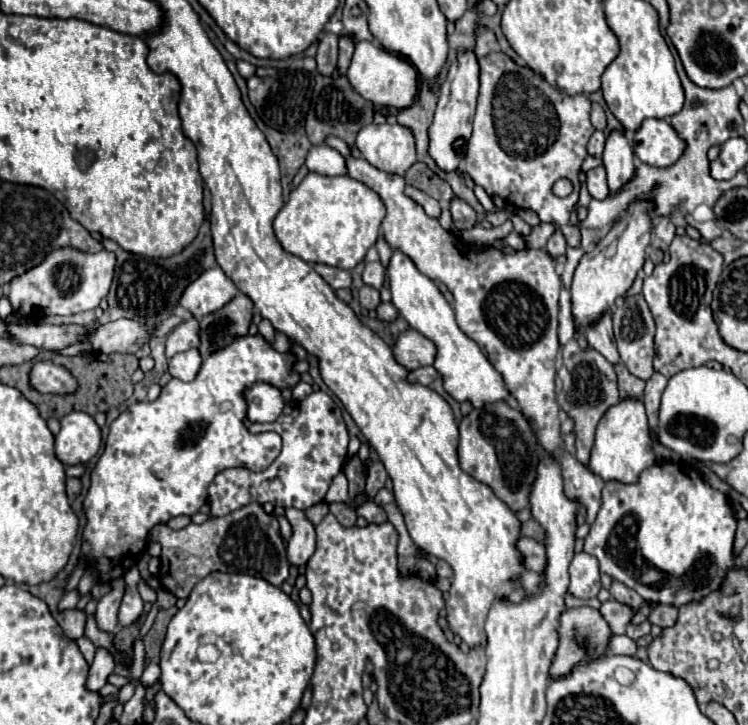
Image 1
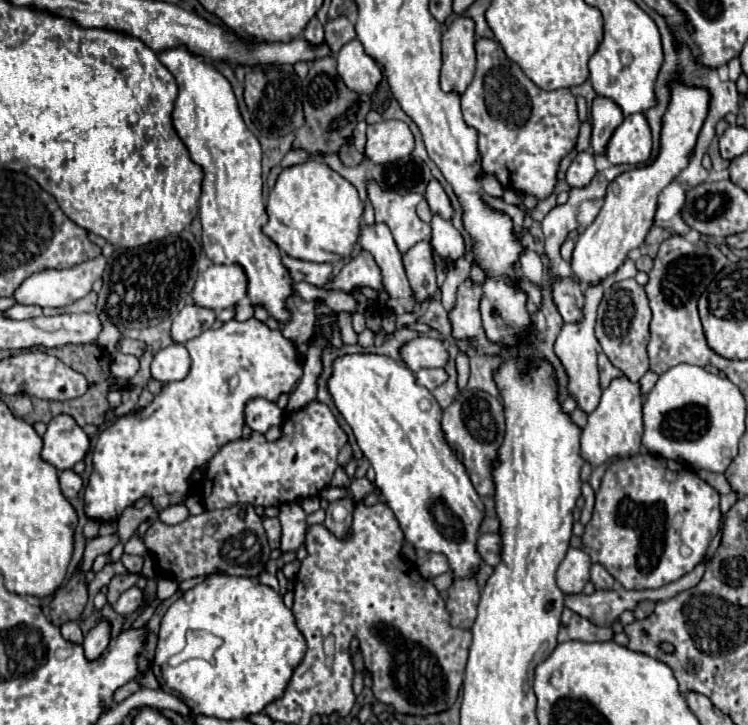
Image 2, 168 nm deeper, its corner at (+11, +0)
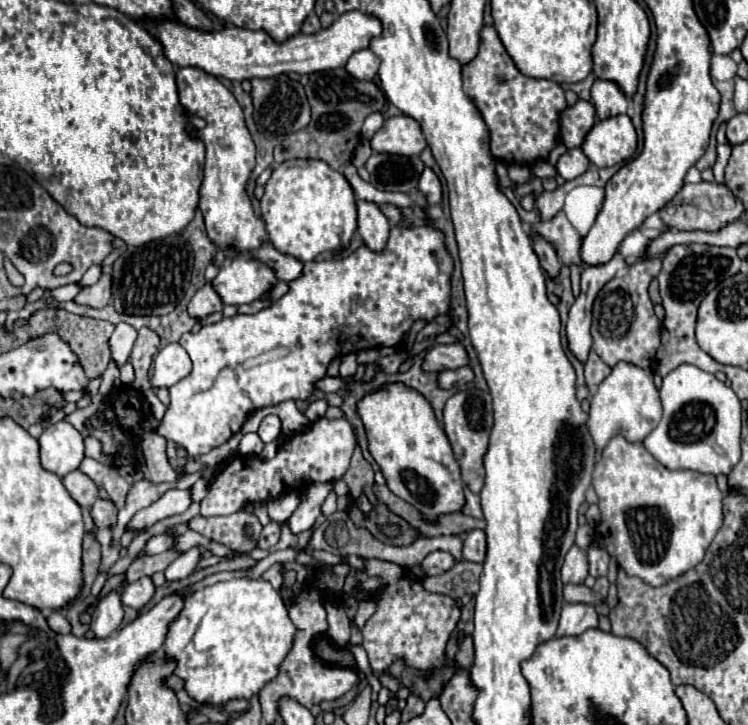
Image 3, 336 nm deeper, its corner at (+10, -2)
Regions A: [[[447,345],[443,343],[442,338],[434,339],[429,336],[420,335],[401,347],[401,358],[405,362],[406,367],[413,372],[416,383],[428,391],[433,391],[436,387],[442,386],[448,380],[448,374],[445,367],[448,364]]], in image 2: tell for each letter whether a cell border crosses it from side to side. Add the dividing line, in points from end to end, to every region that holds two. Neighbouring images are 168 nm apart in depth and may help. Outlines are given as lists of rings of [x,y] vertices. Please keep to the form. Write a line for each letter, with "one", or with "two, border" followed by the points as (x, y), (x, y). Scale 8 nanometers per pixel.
A: two, border (444, 368), (441, 366), (422, 367), (414, 374)

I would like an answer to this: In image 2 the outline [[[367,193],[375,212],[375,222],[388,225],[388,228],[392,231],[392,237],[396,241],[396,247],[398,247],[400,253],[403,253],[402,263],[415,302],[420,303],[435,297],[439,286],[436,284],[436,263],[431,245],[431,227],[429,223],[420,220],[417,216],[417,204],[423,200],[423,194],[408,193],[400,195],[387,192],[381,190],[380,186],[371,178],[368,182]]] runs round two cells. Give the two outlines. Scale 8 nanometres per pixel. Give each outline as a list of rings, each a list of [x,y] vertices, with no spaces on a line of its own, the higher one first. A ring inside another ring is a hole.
[[[371,178],[367,193],[375,212],[375,222],[388,225],[400,253],[417,242],[431,241],[430,224],[417,216],[417,204],[423,200],[423,194],[387,192]]]
[[[431,241],[417,242],[403,252],[402,263],[416,303],[435,297],[436,284],[434,253]]]

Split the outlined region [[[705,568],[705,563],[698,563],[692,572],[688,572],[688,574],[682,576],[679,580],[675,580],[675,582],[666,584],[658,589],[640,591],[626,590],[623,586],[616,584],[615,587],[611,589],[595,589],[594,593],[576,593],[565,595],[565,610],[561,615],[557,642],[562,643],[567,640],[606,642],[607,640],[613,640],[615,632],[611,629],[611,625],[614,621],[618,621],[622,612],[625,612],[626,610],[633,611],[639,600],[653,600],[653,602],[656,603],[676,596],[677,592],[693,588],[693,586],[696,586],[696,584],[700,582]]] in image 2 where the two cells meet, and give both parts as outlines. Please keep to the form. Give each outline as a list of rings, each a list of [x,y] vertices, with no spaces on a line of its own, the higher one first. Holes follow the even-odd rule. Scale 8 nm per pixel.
[[[698,563],[697,566],[688,572],[685,576],[682,576],[679,580],[666,584],[665,586],[658,589],[649,590],[626,590],[623,586],[616,584],[615,587],[611,589],[595,589],[594,593],[576,593],[565,595],[565,608],[577,612],[580,616],[584,616],[588,620],[592,621],[594,624],[611,627],[614,621],[618,621],[618,618],[622,612],[626,610],[633,611],[636,607],[636,603],[639,600],[653,600],[654,603],[659,601],[668,600],[676,596],[677,592],[682,592],[682,590],[688,590],[688,588],[693,588],[698,582],[700,582],[702,575],[704,574],[704,569],[706,568],[705,563]]]
[[[565,608],[560,619],[557,642],[581,640],[583,642],[606,642],[613,640],[615,632],[611,627],[603,627]]]

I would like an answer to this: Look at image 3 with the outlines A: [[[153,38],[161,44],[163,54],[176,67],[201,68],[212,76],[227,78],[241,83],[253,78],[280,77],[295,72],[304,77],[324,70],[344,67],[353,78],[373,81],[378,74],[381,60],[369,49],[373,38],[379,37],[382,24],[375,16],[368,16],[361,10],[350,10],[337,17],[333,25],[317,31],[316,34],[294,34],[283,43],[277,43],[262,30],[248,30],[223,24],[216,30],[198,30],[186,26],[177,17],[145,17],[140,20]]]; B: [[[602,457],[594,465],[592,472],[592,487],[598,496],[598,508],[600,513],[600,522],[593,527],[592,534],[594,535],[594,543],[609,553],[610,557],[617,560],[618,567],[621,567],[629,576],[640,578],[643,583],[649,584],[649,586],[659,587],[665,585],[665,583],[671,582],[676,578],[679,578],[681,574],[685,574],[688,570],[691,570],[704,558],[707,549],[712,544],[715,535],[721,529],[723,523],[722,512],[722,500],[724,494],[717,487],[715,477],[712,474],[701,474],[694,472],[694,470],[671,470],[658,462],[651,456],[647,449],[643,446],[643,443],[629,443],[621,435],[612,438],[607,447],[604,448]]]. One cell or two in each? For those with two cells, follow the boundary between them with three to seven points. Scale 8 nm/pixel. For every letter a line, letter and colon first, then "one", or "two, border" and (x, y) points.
A: two, border (367, 47), (355, 51), (348, 58), (345, 66)
B: one

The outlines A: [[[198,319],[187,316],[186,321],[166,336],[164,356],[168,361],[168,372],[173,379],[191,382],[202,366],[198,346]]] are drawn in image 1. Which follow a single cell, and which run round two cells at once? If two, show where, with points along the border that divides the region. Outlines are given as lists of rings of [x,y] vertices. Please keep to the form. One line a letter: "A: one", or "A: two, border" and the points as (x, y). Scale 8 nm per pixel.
A: two, border (197, 348), (191, 346), (184, 351), (178, 351), (167, 360)

